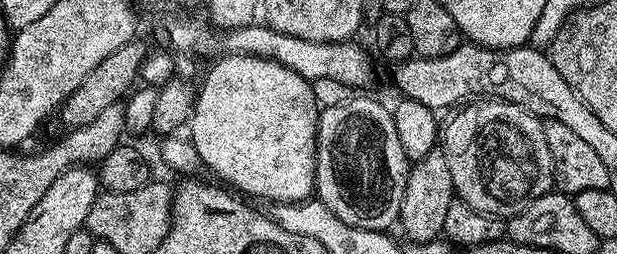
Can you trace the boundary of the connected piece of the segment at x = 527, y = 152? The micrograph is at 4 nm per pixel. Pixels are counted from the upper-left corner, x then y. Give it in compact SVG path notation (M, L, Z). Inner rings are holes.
M475 99L455 112L459 111L441 129L441 148L445 159L449 159L449 175L453 175L453 187L458 200L469 203L469 207L482 213L510 219L529 207L533 199L541 199L541 195L552 192L555 168L551 166L549 143L545 143L545 131L540 118L520 105L498 99Z

